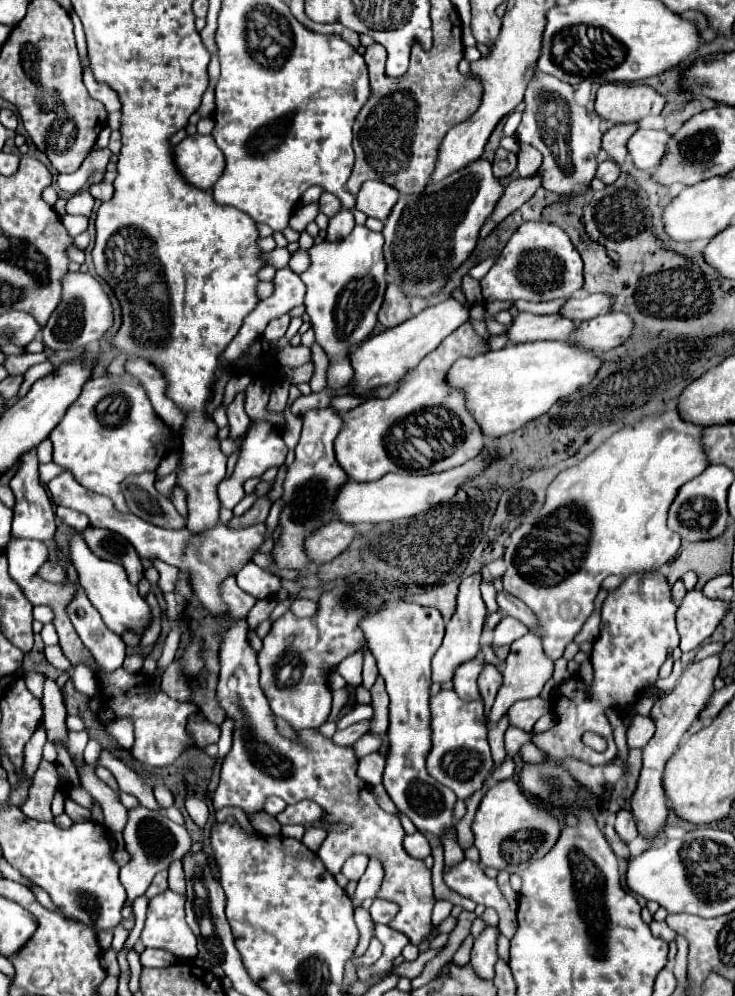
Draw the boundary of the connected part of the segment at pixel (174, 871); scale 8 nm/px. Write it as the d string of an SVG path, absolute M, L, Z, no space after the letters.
M175 860L169 866L169 888L175 892L185 892L185 886L181 884L181 860Z

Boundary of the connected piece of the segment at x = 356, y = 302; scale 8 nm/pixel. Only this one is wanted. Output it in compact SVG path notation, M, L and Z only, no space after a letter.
M355 226L351 234L339 242L323 240L309 248L311 266L301 274L307 286L305 308L315 330L317 344L329 356L327 386L333 390L343 388L353 372L349 362L349 348L363 342L377 324L377 312L385 296L385 258L383 258L383 234L371 232L365 226Z

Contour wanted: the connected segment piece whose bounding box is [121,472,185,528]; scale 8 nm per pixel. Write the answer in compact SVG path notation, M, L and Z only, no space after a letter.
M155 472L127 476L123 480L121 492L129 506L129 512L161 528L183 528L185 518L181 518L175 506L155 490L153 482L155 482Z

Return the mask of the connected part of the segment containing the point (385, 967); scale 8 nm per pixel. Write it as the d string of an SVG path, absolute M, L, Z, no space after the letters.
M377 924L375 936L383 944L383 956L377 964L361 966L356 970L357 976L361 980L367 980L367 978L383 974L383 972L391 972L393 958L397 958L401 954L401 950L409 944L409 940L407 940L407 936L403 936L403 932L395 932L391 926L383 926L383 924Z

